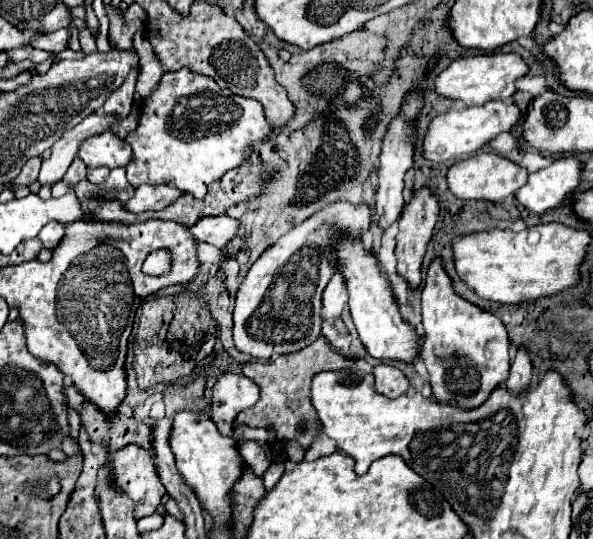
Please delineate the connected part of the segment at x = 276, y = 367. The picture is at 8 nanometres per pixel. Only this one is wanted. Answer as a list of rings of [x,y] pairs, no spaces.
[[[319,336],[317,342],[307,346],[305,350],[299,350],[295,354],[279,356],[277,360],[269,364],[261,362],[249,362],[243,366],[242,372],[248,378],[251,378],[260,388],[259,402],[251,408],[245,410],[235,418],[235,426],[249,426],[249,428],[271,428],[277,434],[279,442],[291,442],[299,440],[297,436],[297,424],[305,422],[307,432],[301,434],[301,446],[307,450],[313,446],[313,442],[319,438],[323,432],[323,426],[317,418],[317,410],[311,406],[311,380],[315,374],[325,372],[325,370],[345,370],[353,368],[355,358],[343,356],[341,352],[335,352],[325,336]]]

